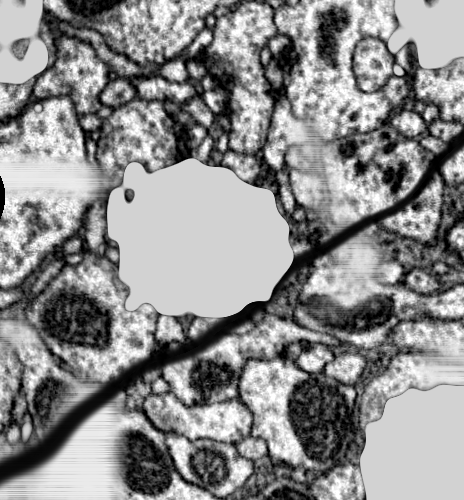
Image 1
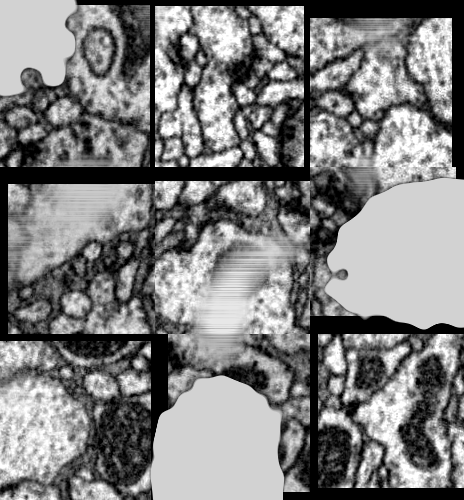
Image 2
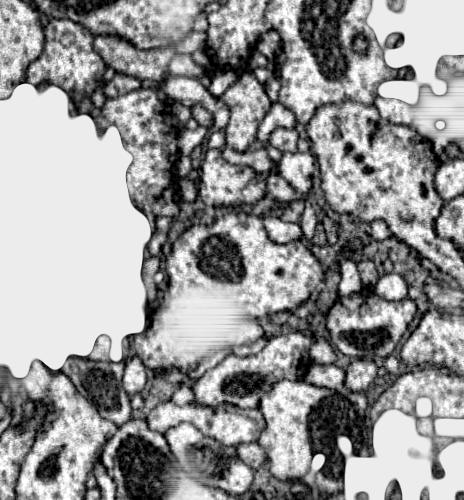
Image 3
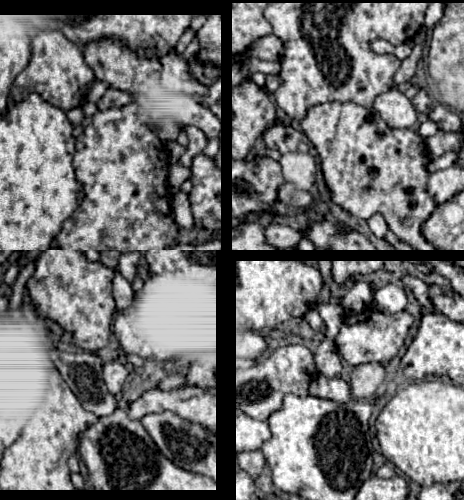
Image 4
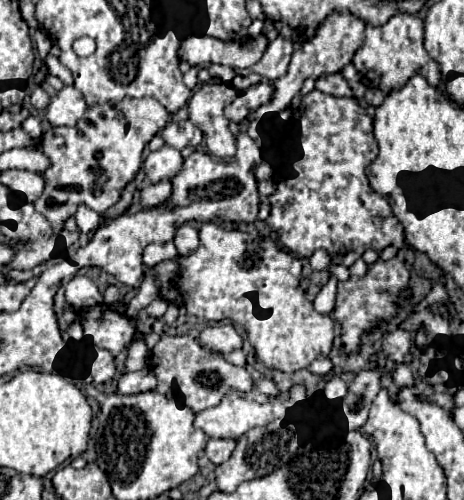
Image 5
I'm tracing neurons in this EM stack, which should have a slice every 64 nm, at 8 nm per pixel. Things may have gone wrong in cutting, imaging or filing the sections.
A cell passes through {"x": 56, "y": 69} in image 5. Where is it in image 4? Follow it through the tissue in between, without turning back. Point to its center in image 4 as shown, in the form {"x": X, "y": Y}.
{"x": 407, "y": 68}

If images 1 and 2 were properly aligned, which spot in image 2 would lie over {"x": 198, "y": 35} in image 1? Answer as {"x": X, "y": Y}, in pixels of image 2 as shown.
{"x": 264, "y": 36}

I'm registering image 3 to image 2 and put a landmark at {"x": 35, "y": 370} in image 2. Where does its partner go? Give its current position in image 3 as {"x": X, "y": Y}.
{"x": 424, "y": 363}

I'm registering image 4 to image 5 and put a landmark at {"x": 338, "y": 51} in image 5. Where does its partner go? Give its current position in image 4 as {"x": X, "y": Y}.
{"x": 113, "y": 65}

